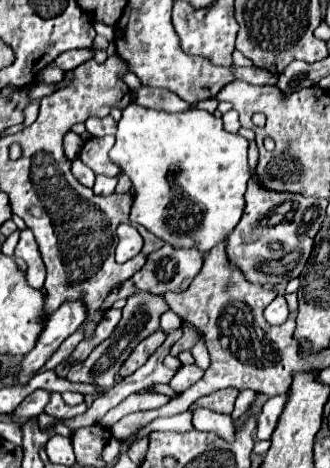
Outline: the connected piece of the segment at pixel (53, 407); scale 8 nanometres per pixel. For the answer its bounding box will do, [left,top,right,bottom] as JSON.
[44,393,88,419]

